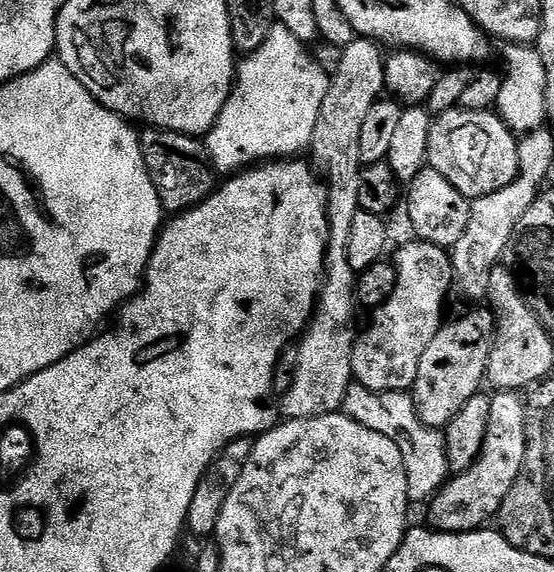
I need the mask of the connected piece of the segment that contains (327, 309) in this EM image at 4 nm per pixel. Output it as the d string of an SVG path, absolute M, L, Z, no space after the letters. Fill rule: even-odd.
M364 37L354 38L345 46L340 52L337 72L334 70L329 80L327 97L323 97L319 121L315 121L311 155L317 158L316 166L329 192L329 204L325 210L329 214L329 242L325 244L325 274L317 298L317 310L299 340L299 363L294 385L279 399L280 411L285 419L338 414L344 408L345 398L354 382L351 353L359 334L359 275L351 269L351 261L347 261L347 245L355 213L361 210L359 189L363 164L359 157L359 137L363 120L367 118L367 113L371 113L371 105L375 105L385 91L387 55L380 50L384 51L374 40Z

